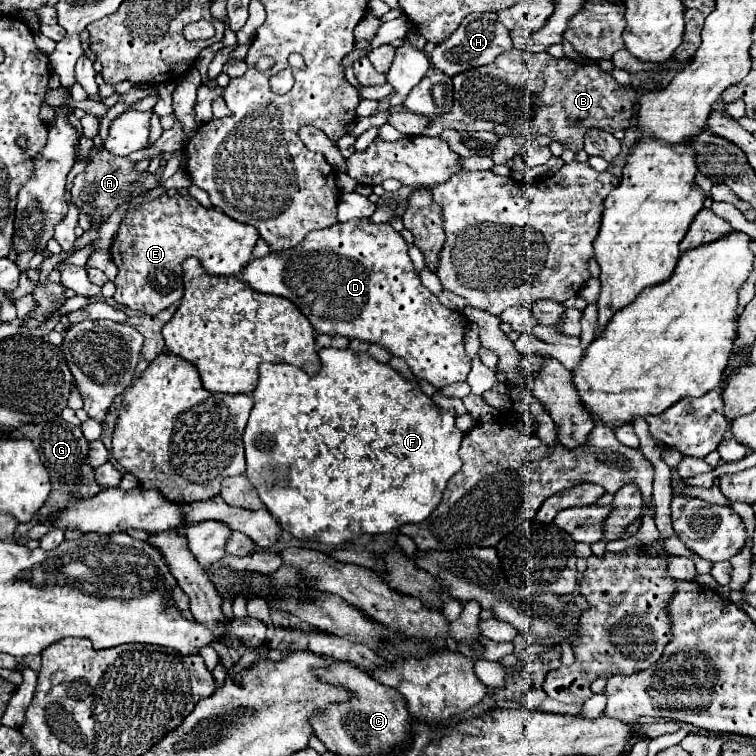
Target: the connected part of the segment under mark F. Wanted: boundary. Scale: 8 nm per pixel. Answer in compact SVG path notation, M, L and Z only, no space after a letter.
M321 348L318 356L321 360L321 370L315 376L307 378L307 382L305 382L305 372L291 364L265 362L259 366L259 384L253 392L255 404L253 404L245 434L243 434L243 444L245 444L245 456L247 456L245 476L257 488L261 502L265 504L269 514L273 514L273 518L281 524L281 528L291 532L295 538L317 540L317 542L331 544L331 546L341 546L343 542L357 538L361 534L385 534L385 532L397 530L399 526L409 524L409 522L423 522L439 506L449 478L457 470L461 470L459 448L461 448L463 432L455 426L455 412L425 404L429 400L423 398L423 394L415 392L417 386L411 380L403 378L389 364L377 362L373 356L369 356L369 352L355 354L351 348L343 348L343 350Z

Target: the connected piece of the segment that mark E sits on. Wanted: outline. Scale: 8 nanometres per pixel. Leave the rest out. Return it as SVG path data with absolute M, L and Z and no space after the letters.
M175 194L175 196L159 196L155 200L143 202L139 206L131 206L125 214L125 218L121 220L119 232L113 238L111 244L111 260L117 266L117 276L115 276L115 286L117 292L113 296L113 300L121 306L127 306L131 310L139 310L145 314L159 314L161 310L177 304L183 296L183 270L181 264L185 258L195 256L201 266L205 268L207 274L213 276L239 276L241 270L249 264L251 260L251 250L257 242L259 234L257 230L253 230L253 226L249 224L239 224L233 222L233 218L229 218L227 214L221 214L221 210L217 208L203 208L193 196L183 196L183 194Z

